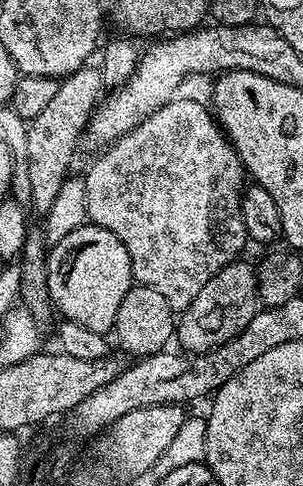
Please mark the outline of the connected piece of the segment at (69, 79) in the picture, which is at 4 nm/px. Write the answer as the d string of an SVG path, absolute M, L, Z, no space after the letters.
M92 67L79 68L71 75L63 77L60 80L58 91L54 94L53 99L49 101L49 105L43 108L42 114L38 114L38 118L34 118L28 124L27 153L29 154L31 207L33 209L37 208L40 214L45 214L50 210L52 204L54 204L54 198L58 196L59 191L62 189L64 180L69 178L70 171L68 171L68 167L72 164L72 155L76 152L76 143L78 145L81 143L88 117L95 111L99 101L102 92L101 75L97 67Z

